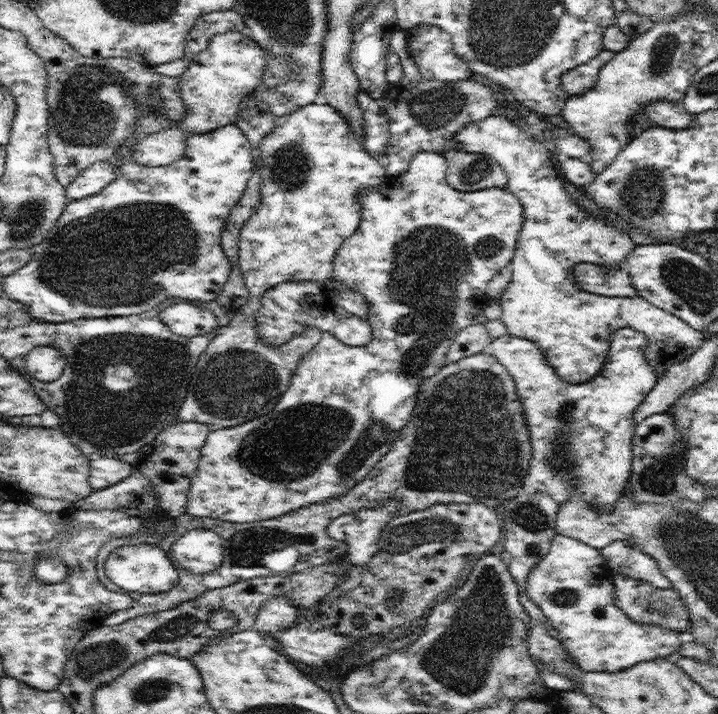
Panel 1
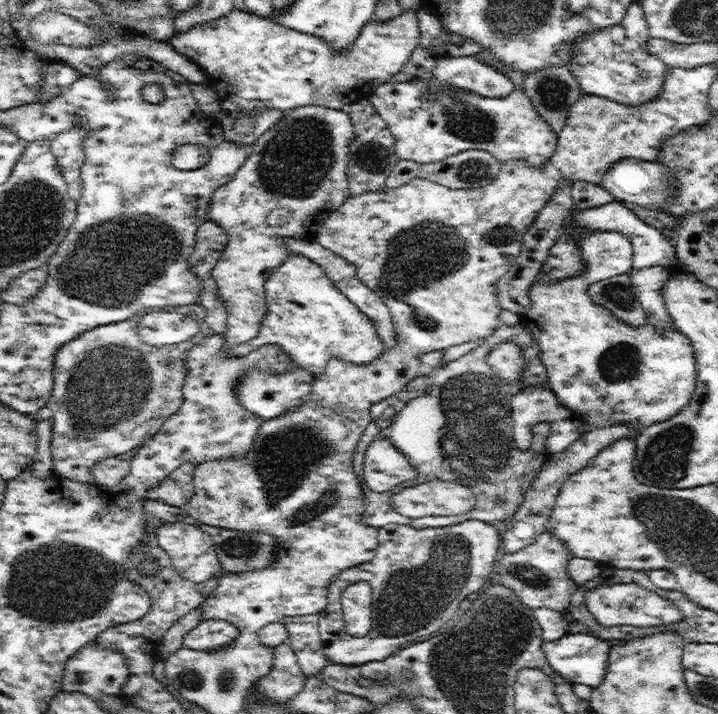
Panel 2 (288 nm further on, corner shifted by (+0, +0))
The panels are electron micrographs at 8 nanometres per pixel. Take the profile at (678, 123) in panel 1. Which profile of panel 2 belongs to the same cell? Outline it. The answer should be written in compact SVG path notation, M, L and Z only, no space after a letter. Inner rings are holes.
M639 2L629 4L629 10L619 24L579 36L571 46L569 70L575 76L581 94L609 98L611 102L619 102L625 106L639 106L657 98L665 80L667 64L647 52L649 40L649 26Z

